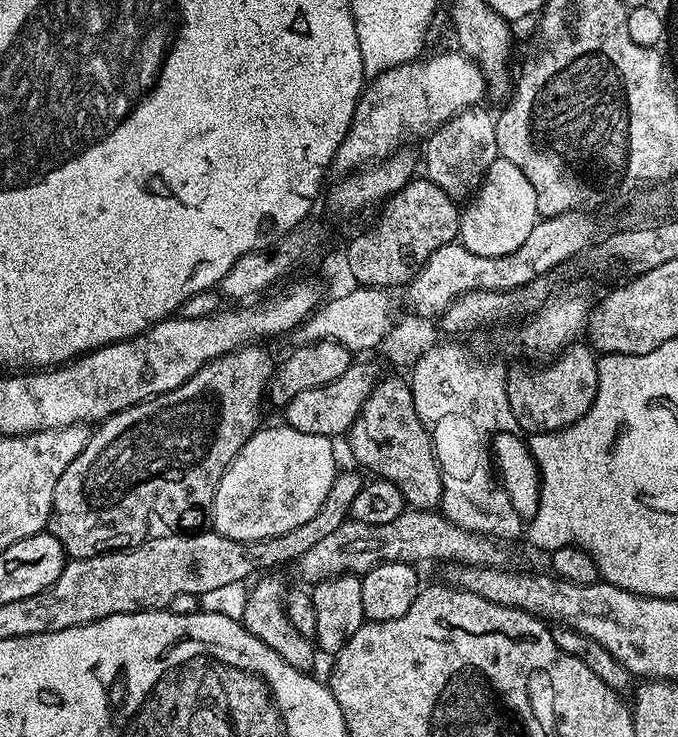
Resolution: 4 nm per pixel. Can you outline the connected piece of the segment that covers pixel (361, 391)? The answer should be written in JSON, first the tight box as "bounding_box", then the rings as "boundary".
{"bounding_box":[282,362,378,437],"boundary":[[[354,362],[346,370],[346,374],[342,374],[342,378],[334,378],[334,382],[321,388],[302,390],[302,394],[294,394],[294,398],[290,398],[290,402],[282,408],[285,418],[288,419],[285,420],[287,427],[302,430],[302,434],[343,437],[358,418],[366,398],[370,398],[377,383],[378,375],[376,376],[374,365]]]}

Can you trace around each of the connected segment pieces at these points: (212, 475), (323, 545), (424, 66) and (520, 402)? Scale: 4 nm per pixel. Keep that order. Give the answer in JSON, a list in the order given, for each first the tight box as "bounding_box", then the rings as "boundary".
[{"bounding_box":[47,346,274,560],"boundary":[[[249,346],[240,349],[239,352],[231,352],[212,360],[206,366],[202,366],[202,370],[198,370],[198,374],[194,374],[194,378],[190,378],[182,386],[161,396],[143,400],[141,404],[135,404],[121,412],[115,412],[89,435],[86,450],[82,450],[82,454],[78,454],[78,458],[74,458],[74,462],[70,462],[70,466],[66,466],[66,474],[62,474],[62,478],[58,478],[58,486],[54,486],[52,513],[48,515],[47,531],[62,542],[65,557],[85,560],[101,556],[104,552],[119,552],[126,548],[135,548],[137,544],[143,544],[145,540],[149,539],[148,523],[151,522],[152,516],[164,527],[161,529],[168,534],[191,534],[205,527],[212,511],[218,482],[222,482],[222,474],[226,474],[226,470],[232,459],[238,454],[238,450],[242,450],[244,443],[255,434],[257,428],[262,424],[260,403],[265,403],[274,369],[272,369],[271,354],[260,347],[264,346]]]},{"bounding_box":[298,510,513,586],"boundary":[[[406,510],[394,522],[370,526],[351,518],[345,520],[334,534],[322,538],[306,550],[298,561],[300,576],[308,586],[315,586],[326,578],[345,574],[363,574],[374,566],[386,562],[402,562],[413,566],[419,560],[454,560],[456,564],[470,564],[483,568],[508,568],[512,560],[513,545],[506,540],[496,540],[481,532],[471,532],[445,518],[443,511],[417,512]]]},{"bounding_box":[335,50,485,174],"boundary":[[[459,50],[451,51],[440,52],[437,56],[425,55],[423,58],[411,60],[408,64],[394,66],[394,70],[386,70],[381,76],[371,77],[370,83],[360,93],[360,101],[356,103],[350,130],[342,146],[338,146],[336,151],[335,171],[351,174],[369,164],[387,160],[395,152],[408,146],[411,140],[423,141],[447,120],[454,118],[462,110],[477,107],[483,101],[480,99],[485,99],[484,75],[476,61]]]},{"bounding_box":[508,342,598,434],"boundary":[[[577,342],[568,345],[563,353],[551,362],[544,362],[541,368],[533,372],[512,372],[508,377],[508,397],[510,398],[510,410],[515,427],[521,428],[524,434],[535,434],[538,432],[557,432],[563,428],[569,428],[578,418],[590,410],[590,406],[596,397],[598,390],[598,366],[597,353],[587,343]]]}]

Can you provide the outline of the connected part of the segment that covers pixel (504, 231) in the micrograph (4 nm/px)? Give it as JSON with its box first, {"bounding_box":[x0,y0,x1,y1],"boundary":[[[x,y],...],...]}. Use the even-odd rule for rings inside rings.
{"bounding_box":[458,158,539,254],"boundary":[[[498,158],[490,170],[486,170],[484,181],[474,195],[463,205],[458,240],[466,246],[466,250],[470,250],[470,254],[510,254],[510,250],[518,250],[518,246],[526,242],[530,230],[534,230],[539,219],[538,194],[534,194],[534,186],[530,186],[526,174],[522,174],[514,162]]]}

